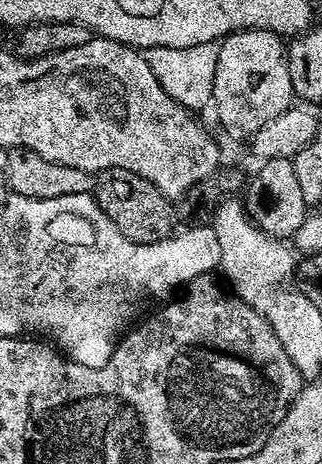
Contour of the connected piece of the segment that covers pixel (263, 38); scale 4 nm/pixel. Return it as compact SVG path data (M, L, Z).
M235 31L217 44L215 84L212 87L212 110L218 114L218 123L234 139L244 140L258 129L280 117L295 102L292 77L288 77L287 44L283 36L272 31Z

